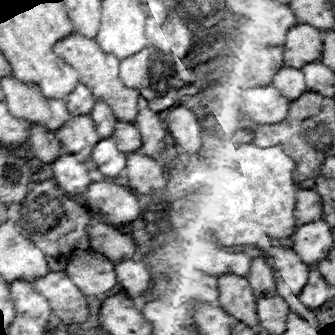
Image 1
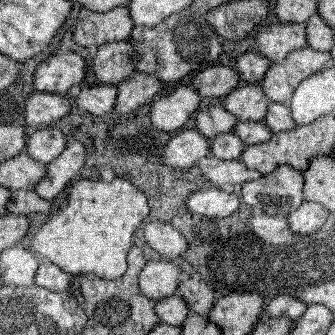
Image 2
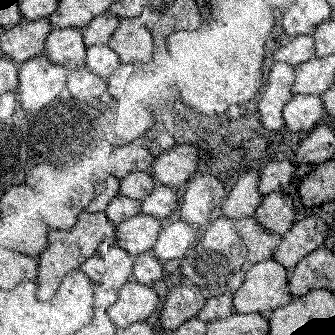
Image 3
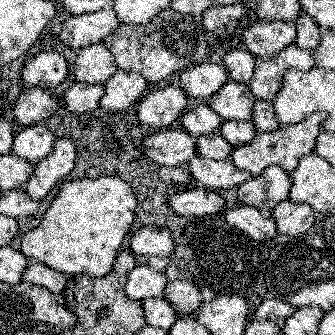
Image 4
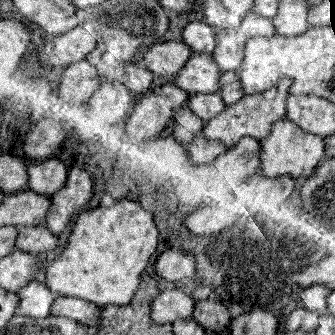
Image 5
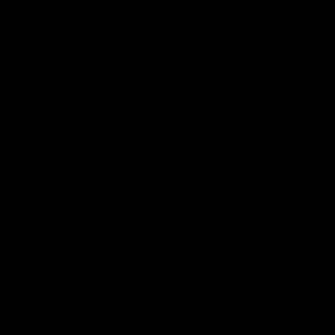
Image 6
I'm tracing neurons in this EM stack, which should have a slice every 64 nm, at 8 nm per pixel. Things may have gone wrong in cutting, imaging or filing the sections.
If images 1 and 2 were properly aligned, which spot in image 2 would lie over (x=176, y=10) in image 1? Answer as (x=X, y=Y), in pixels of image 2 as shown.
(x=305, y=244)

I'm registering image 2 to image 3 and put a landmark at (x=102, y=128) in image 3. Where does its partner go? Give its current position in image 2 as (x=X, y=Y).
(x=194, y=251)

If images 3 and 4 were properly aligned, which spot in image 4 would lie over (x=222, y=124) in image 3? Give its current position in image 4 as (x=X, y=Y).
(x=118, y=167)

